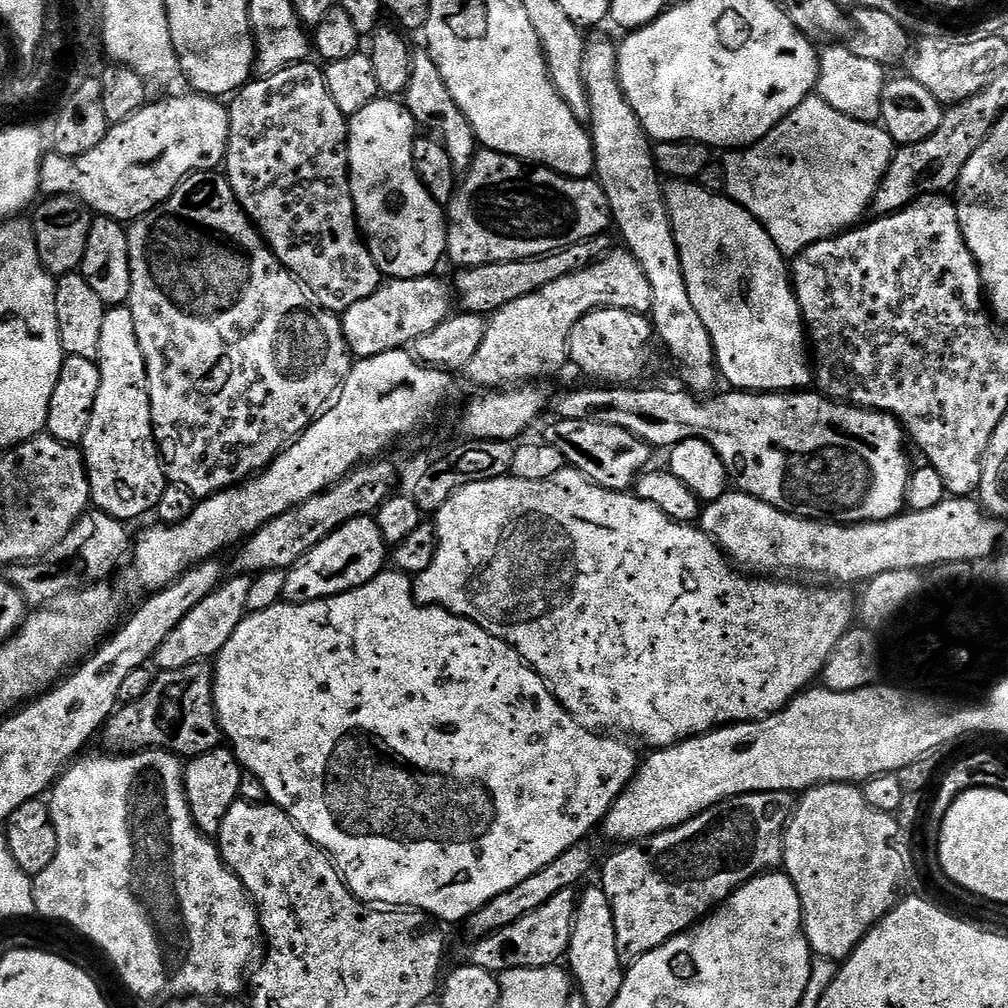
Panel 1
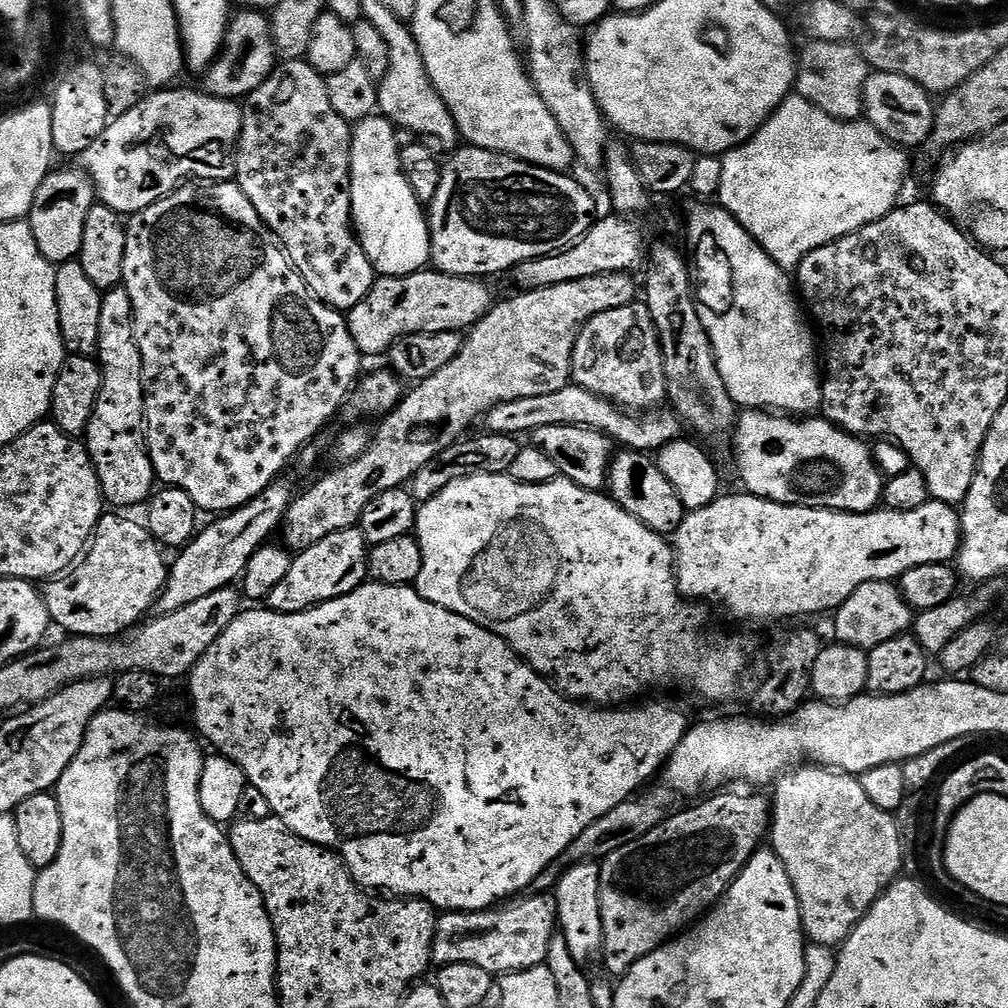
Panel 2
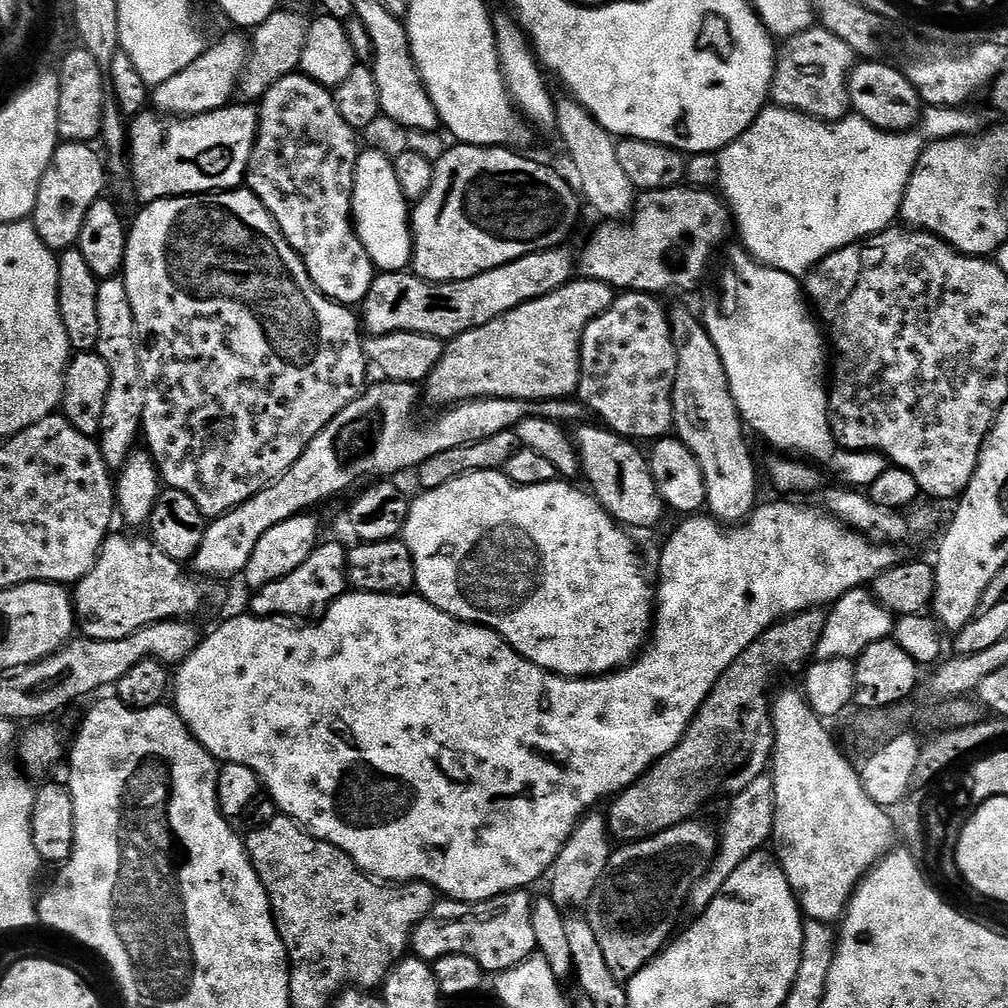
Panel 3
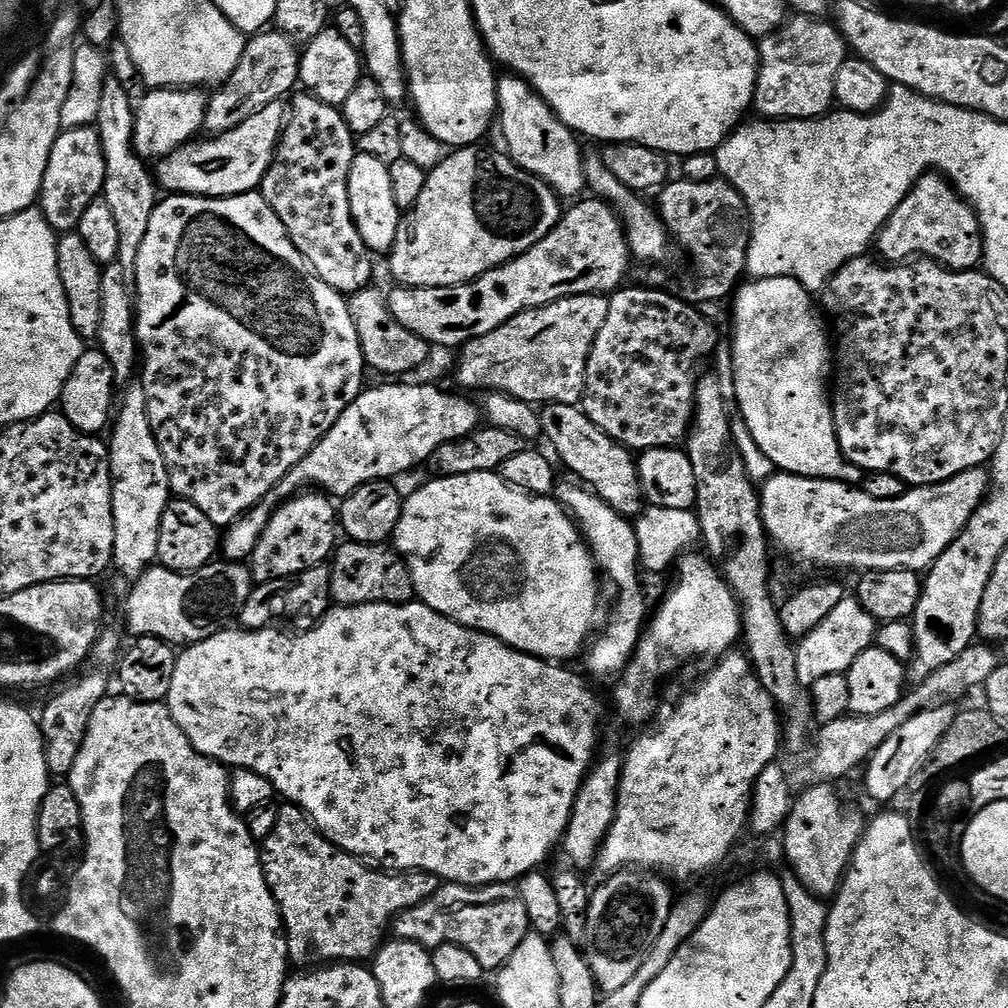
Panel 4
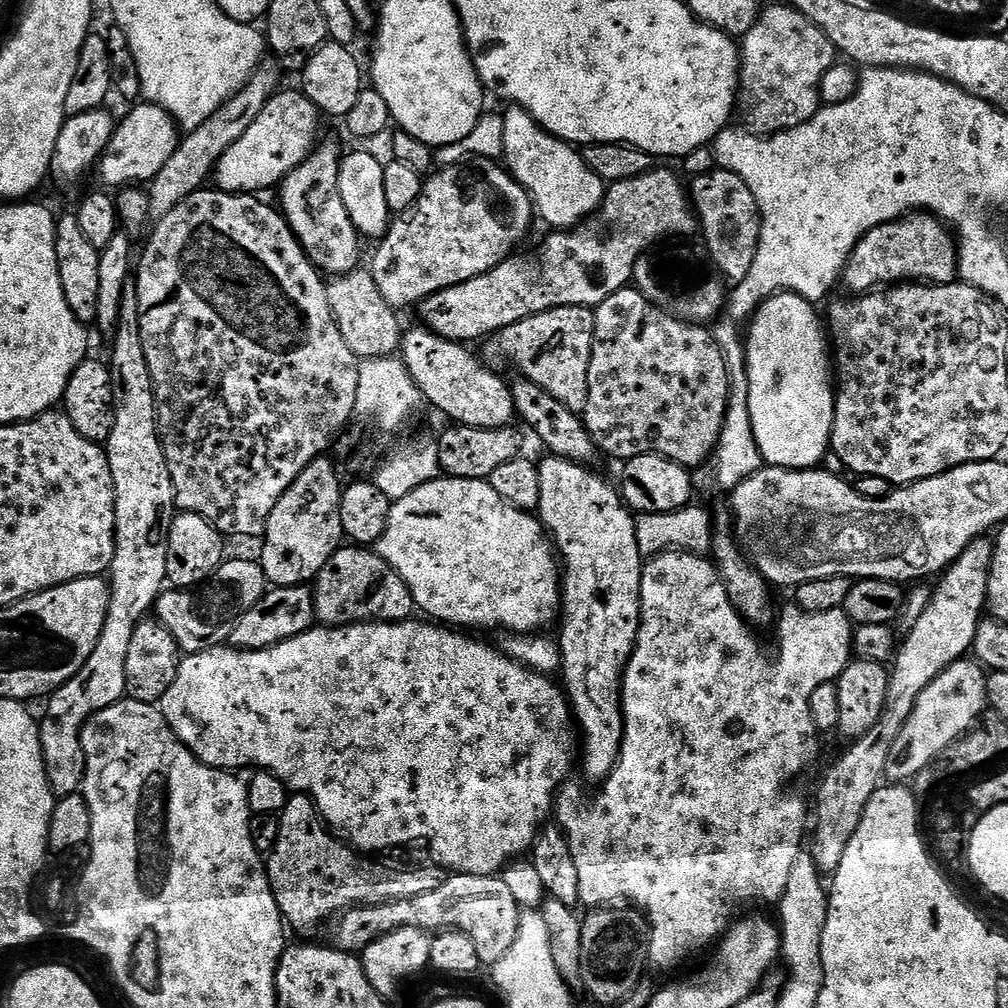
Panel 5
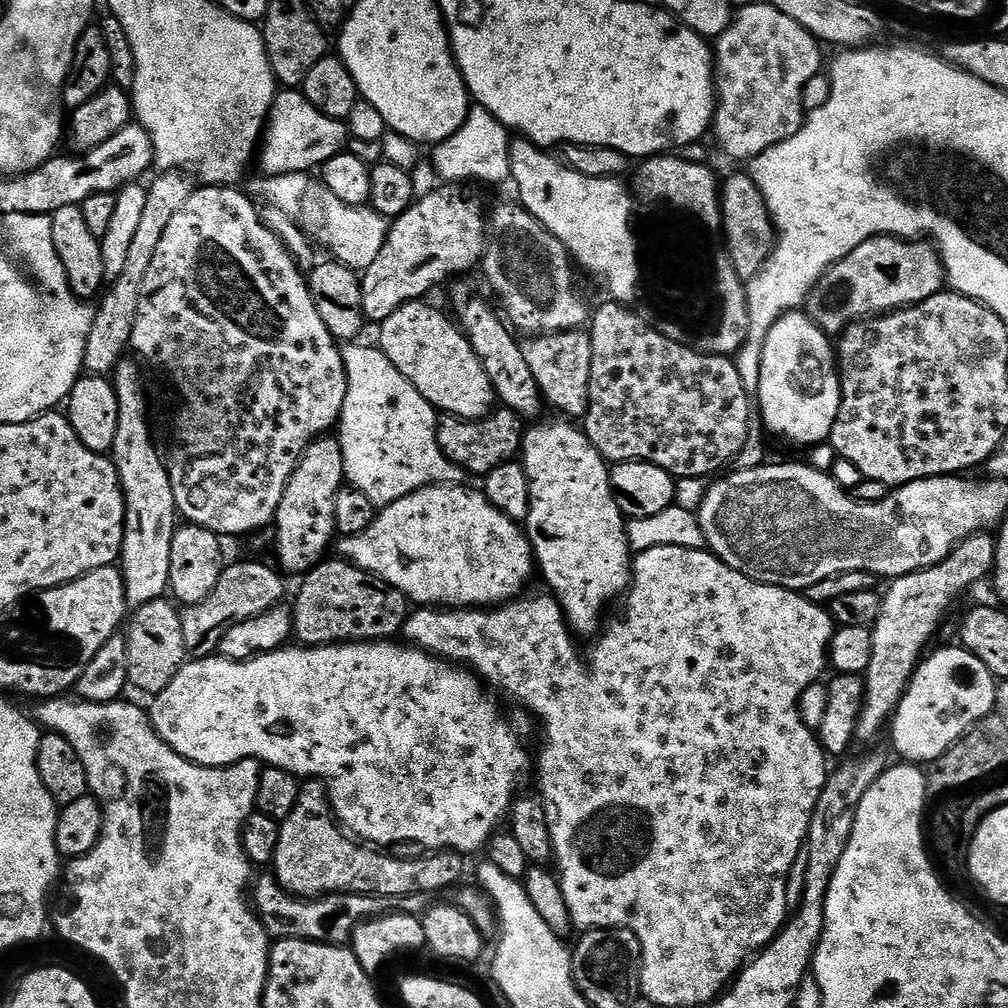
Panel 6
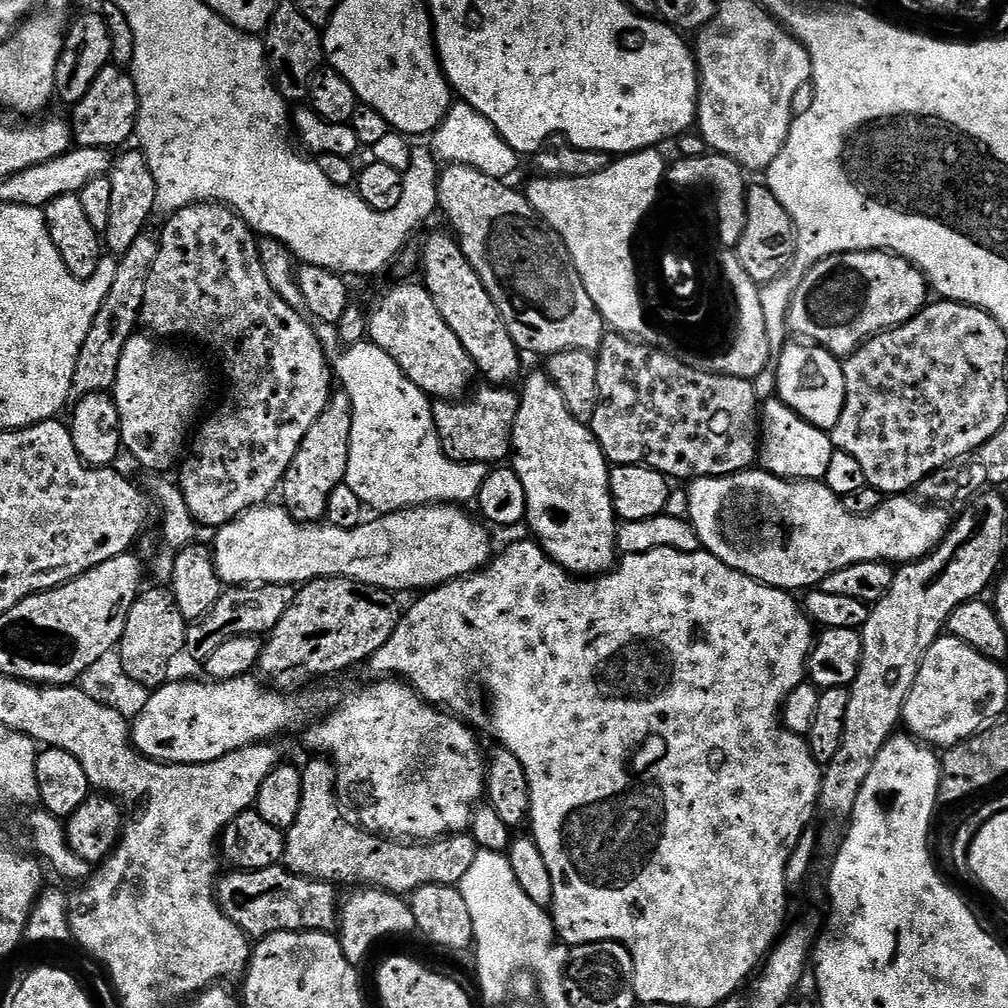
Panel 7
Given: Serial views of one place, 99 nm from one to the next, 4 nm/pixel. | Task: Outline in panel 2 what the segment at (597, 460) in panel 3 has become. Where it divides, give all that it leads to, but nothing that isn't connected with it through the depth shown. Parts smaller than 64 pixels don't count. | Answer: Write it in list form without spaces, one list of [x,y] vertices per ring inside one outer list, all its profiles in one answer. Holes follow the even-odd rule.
[[[631,450],[617,451],[613,455],[612,465],[608,467],[606,488],[612,501],[622,506],[626,514],[634,514],[634,518],[650,526],[650,530],[654,530],[659,536],[671,537],[678,530],[678,526],[682,526],[686,515],[682,498],[678,498],[674,486],[670,486],[666,474],[662,474],[662,470],[649,453]]]

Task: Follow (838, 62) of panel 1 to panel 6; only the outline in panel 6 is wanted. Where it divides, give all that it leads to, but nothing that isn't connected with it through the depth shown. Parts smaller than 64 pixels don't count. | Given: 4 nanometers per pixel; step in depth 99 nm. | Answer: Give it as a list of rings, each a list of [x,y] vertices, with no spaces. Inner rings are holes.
[[[770,2],[748,4],[737,11],[731,26],[714,40],[714,71],[716,73],[716,114],[714,136],[728,156],[751,162],[778,142],[798,134],[806,113],[802,106],[802,90],[810,78],[821,75],[821,41],[810,34],[794,18],[782,14]]]

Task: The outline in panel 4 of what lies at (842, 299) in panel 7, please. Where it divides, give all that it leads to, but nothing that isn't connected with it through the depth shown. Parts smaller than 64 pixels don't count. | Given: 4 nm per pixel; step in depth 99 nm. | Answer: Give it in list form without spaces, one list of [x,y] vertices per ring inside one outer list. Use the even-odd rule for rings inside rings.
[[[935,170],[925,172],[923,178],[910,190],[910,194],[902,198],[894,214],[890,214],[880,229],[874,248],[880,251],[879,259],[892,266],[913,258],[923,258],[934,260],[953,272],[971,272],[979,269],[984,259],[984,238],[975,210]]]

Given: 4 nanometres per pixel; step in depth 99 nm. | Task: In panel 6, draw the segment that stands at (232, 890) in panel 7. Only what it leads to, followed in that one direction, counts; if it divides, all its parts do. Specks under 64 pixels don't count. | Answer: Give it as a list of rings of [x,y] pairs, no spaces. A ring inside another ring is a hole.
[[[257,875],[248,885],[247,897],[250,907],[256,913],[257,920],[262,922],[262,926],[268,932],[269,937],[276,940],[309,940],[319,944],[339,944],[347,945],[351,941],[352,933],[360,924],[367,920],[376,920],[380,916],[405,912],[407,916],[420,916],[429,907],[430,900],[427,900],[423,891],[409,892],[407,896],[378,896],[371,892],[329,892],[322,896],[305,898],[296,896],[292,892],[286,891],[280,883],[276,881],[275,875]]]

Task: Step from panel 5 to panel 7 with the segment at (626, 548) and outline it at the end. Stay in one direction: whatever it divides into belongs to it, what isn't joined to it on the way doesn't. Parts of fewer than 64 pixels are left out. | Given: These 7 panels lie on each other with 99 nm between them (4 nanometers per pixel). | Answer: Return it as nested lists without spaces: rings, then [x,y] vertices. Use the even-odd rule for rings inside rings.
[[[540,370],[527,376],[528,373],[522,380],[524,389],[518,392],[520,405],[518,418],[514,418],[510,453],[510,467],[518,474],[518,478],[522,478],[522,486],[526,490],[526,528],[533,532],[529,533],[556,564],[560,564],[573,576],[595,578],[609,571],[618,560],[618,517],[610,498],[608,459],[598,446],[591,427],[578,422],[578,418],[570,414],[566,402],[562,402],[562,393],[558,391],[558,386],[554,386],[547,371]]]

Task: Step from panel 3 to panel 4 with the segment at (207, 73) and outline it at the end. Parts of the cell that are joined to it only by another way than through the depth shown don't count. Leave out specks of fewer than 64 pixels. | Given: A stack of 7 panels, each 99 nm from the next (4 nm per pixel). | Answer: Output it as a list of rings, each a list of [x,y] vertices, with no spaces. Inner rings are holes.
[[[200,88],[149,90],[146,98],[142,98],[142,102],[135,105],[133,146],[137,155],[145,162],[159,162],[185,144],[193,143],[204,127],[209,99],[209,93]]]

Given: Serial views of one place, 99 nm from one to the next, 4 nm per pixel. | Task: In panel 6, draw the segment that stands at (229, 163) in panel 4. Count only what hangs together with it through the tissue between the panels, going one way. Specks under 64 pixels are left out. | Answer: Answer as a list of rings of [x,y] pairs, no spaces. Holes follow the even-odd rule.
[[[280,90],[276,93],[276,101],[272,103],[268,123],[262,133],[262,143],[258,148],[258,164],[260,160],[260,168],[268,176],[285,176],[295,172],[312,174],[326,162],[330,162],[330,158],[334,158],[340,152],[345,151],[349,144],[350,137],[345,121],[330,118],[330,114],[322,114],[322,110],[318,110],[318,106],[312,105],[305,98],[303,91]]]

